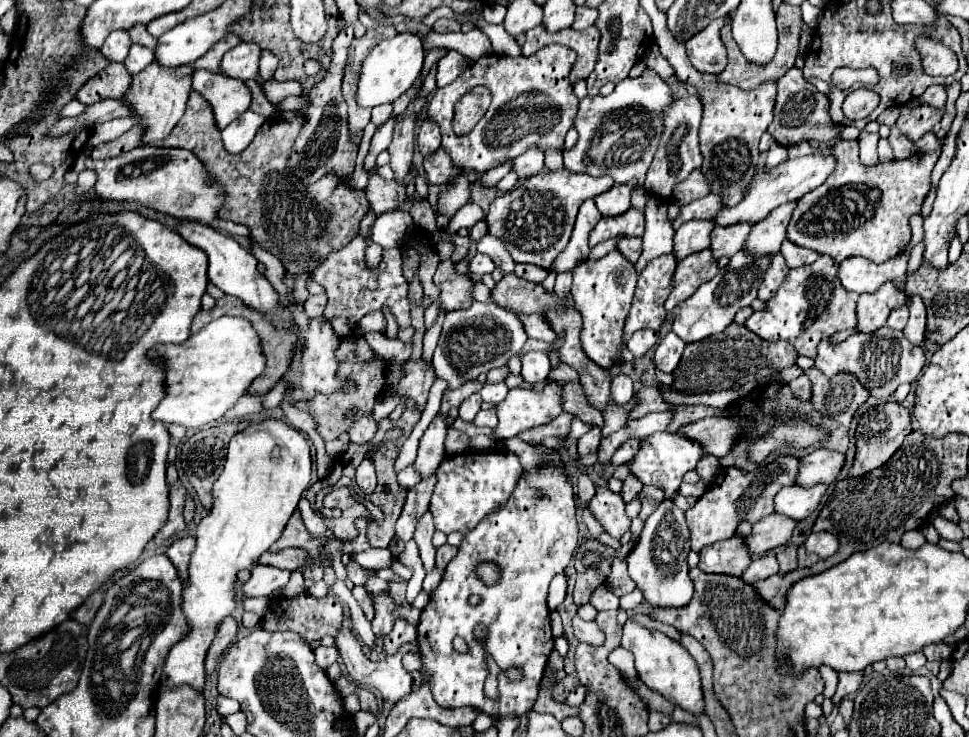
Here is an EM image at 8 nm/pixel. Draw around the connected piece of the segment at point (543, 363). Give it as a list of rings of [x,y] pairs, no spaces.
[[[532,351],[522,355],[522,377],[526,383],[544,381],[550,373],[550,359],[546,353]]]

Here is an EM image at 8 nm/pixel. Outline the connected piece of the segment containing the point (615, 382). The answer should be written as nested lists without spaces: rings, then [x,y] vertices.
[[[624,373],[616,375],[612,379],[612,387],[610,387],[610,397],[616,405],[626,405],[630,403],[630,399],[634,397],[634,389],[632,389],[632,379]]]

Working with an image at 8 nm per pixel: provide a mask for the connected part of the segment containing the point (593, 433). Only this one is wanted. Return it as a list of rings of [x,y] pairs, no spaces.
[[[592,427],[586,435],[582,435],[582,437],[578,439],[578,443],[576,443],[578,455],[584,457],[584,455],[588,455],[588,449],[598,449],[600,439],[602,439],[602,429],[600,429],[600,427]]]

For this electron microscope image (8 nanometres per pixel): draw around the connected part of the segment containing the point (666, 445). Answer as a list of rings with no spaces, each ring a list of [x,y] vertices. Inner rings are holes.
[[[662,431],[662,433],[654,433],[650,437],[646,437],[642,441],[642,447],[638,451],[638,455],[630,461],[630,469],[632,473],[644,483],[644,485],[654,485],[654,487],[660,487],[666,497],[672,497],[678,489],[680,489],[680,483],[682,483],[682,477],[696,469],[696,465],[700,463],[700,459],[706,455],[706,451],[702,449],[702,443],[700,441],[694,441],[694,439],[688,439],[680,433],[668,433],[668,431]]]

